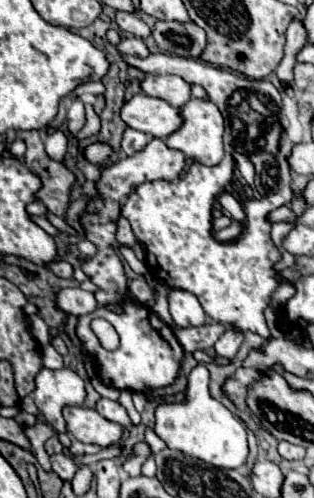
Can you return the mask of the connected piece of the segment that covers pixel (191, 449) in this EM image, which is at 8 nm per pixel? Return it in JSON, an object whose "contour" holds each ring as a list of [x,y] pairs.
{"contour":[[[198,364],[188,376],[186,400],[176,404],[160,404],[156,408],[156,426],[154,432],[168,444],[172,450],[180,450],[192,458],[198,458],[216,468],[240,468],[248,458],[248,440],[246,428],[240,420],[220,402],[216,402],[208,392],[208,370]]]}

